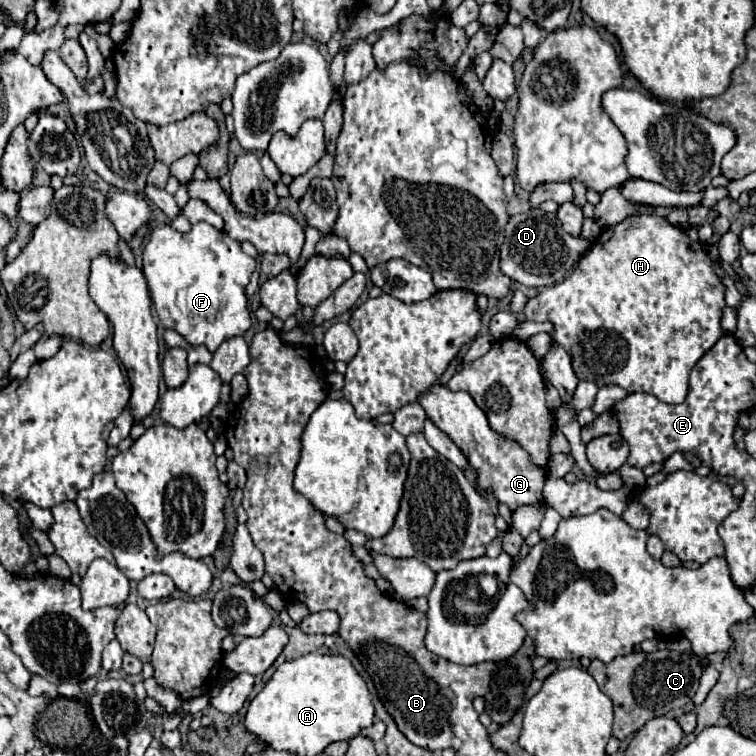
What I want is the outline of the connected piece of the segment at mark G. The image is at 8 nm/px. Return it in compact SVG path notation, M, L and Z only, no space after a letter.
M432 385L424 395L418 397L418 403L424 407L426 417L432 419L432 423L460 447L476 475L476 483L480 489L492 491L500 503L506 503L510 507L510 511L544 501L542 487L548 479L546 469L532 465L530 455L522 449L520 443L492 431L486 413L474 403L470 393L454 393L446 385Z

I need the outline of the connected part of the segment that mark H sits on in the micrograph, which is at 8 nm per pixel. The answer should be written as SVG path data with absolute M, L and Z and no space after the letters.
M636 213L636 215L626 217L624 221L612 225L612 227L604 229L600 233L600 237L594 241L594 245L588 249L588 253L578 261L578 265L570 277L566 277L558 285L546 287L542 293L528 299L528 303L524 307L524 315L528 321L538 321L538 323L550 321L554 325L554 329L550 333L552 343L556 343L568 351L568 355L572 357L572 367L574 367L578 379L594 381L598 387L620 385L628 393L642 391L642 393L654 395L656 399L660 399L664 403L682 403L686 399L686 393L688 393L688 375L690 375L692 367L724 335L724 331L720 327L720 315L722 315L724 305L726 305L726 301L724 301L722 283L718 281L718 277L712 271L712 261L710 261L706 249L702 247L702 243L692 241L684 229L672 225L666 217L660 217L654 213Z

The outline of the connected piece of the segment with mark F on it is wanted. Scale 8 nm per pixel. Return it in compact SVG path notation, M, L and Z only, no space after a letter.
M208 223L192 225L190 233L174 231L170 225L154 229L144 247L144 277L154 299L160 323L178 331L190 345L206 345L216 351L226 339L250 329L246 285L256 261L240 249L222 229Z

